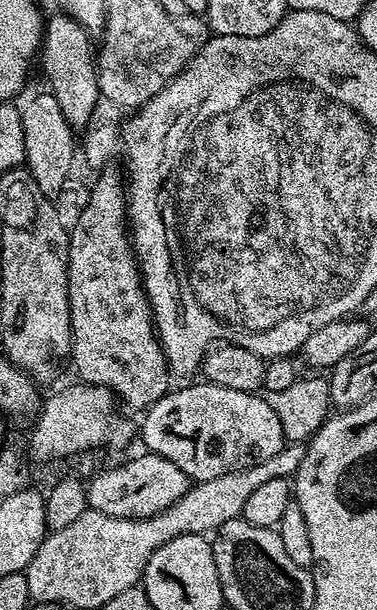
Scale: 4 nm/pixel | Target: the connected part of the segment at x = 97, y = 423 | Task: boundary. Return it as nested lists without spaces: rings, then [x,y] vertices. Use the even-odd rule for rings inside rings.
[[[77,384],[58,390],[50,399],[41,403],[33,419],[34,431],[30,434],[30,454],[38,462],[50,462],[53,458],[70,458],[73,454],[86,454],[102,445],[126,446],[136,430],[126,418],[118,415],[115,395],[102,386]]]

